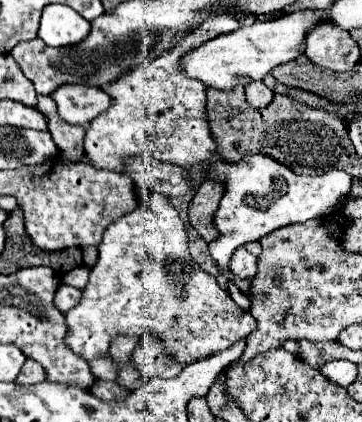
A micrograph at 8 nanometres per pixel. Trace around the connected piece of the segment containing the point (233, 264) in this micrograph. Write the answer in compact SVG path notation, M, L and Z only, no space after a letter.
M238 248L230 260L230 270L242 280L252 280L256 274L256 256L248 254L244 248Z

